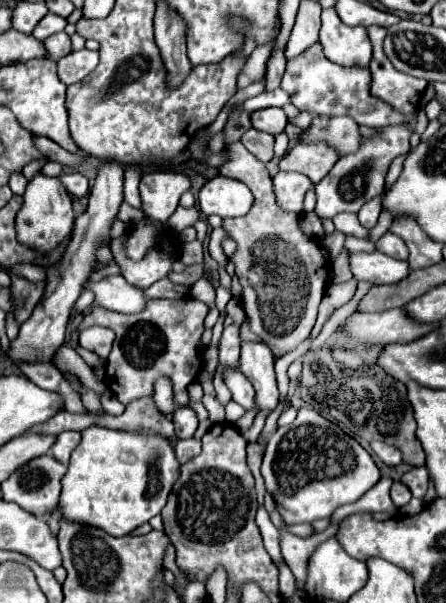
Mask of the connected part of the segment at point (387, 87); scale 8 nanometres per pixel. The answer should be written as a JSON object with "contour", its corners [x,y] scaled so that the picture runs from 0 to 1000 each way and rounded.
{"contour":[[[827,43],[823,56],[836,73],[836,96],[827,106],[827,116],[836,123],[832,153],[904,192],[930,189],[944,179],[944,163],[953,156],[957,136],[922,129],[917,123],[904,123],[877,109],[877,100],[859,86],[859,66],[868,56],[863,46]]]}

